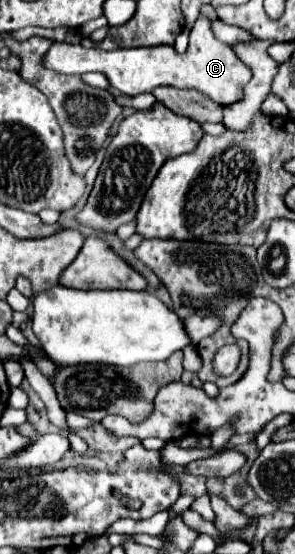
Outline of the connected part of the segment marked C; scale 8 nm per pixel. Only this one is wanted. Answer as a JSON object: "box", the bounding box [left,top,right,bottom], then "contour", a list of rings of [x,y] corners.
{"box":[43,17,251,105],"contour":[[[199,17],[191,29],[189,47],[185,53],[177,53],[173,45],[157,45],[155,49],[115,49],[103,51],[97,47],[53,43],[49,53],[43,57],[43,67],[55,73],[81,75],[89,71],[103,73],[111,87],[123,95],[137,95],[143,91],[153,91],[159,85],[171,85],[179,89],[197,89],[209,95],[219,105],[233,105],[239,101],[243,87],[251,79],[251,69],[235,57],[229,45],[219,43],[211,35],[211,25],[207,17]]]}

